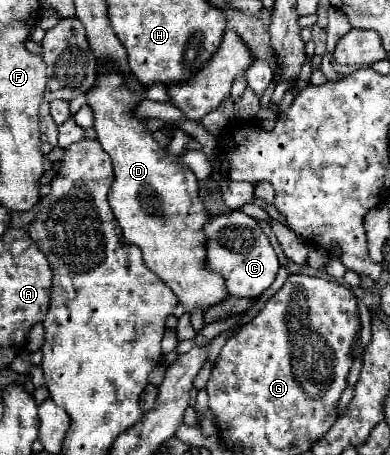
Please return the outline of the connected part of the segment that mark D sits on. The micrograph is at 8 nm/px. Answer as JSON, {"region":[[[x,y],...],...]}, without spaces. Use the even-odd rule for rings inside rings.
{"region":[[[101,67],[98,78],[87,93],[87,103],[95,113],[97,141],[113,161],[115,181],[109,191],[109,205],[119,221],[123,239],[141,247],[145,265],[157,273],[191,313],[195,307],[209,309],[227,297],[221,275],[205,271],[203,225],[209,219],[201,199],[197,177],[179,157],[169,155],[137,117],[131,115],[140,100],[121,83],[115,67]]]}

